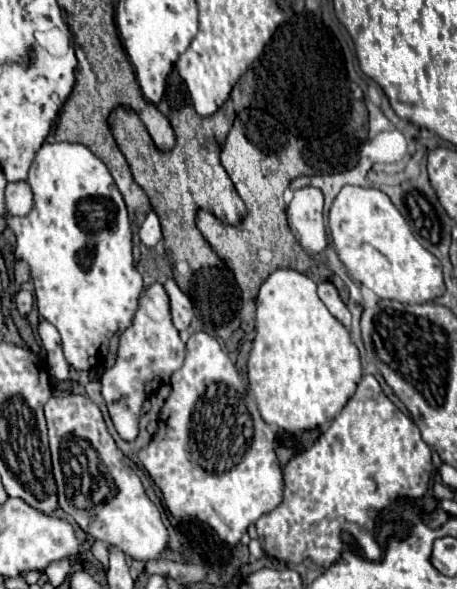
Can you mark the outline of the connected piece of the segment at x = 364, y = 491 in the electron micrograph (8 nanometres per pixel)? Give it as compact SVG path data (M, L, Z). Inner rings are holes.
M367 374L361 378L355 396L349 400L343 412L331 422L331 426L315 440L315 444L309 450L291 458L289 464L283 468L281 504L271 512L263 514L255 524L261 546L271 558L277 558L279 562L299 564L301 560L311 558L315 564L327 568L329 558L323 556L323 546L325 550L329 548L329 538L327 538L329 532L325 530L331 532L337 530L335 534L339 536L343 522L343 530L353 536L363 556L375 562L383 554L375 536L379 514L405 498L415 500L425 496L425 492L429 490L431 472L433 472L431 448L423 442L417 424L385 396L377 378L373 374Z

